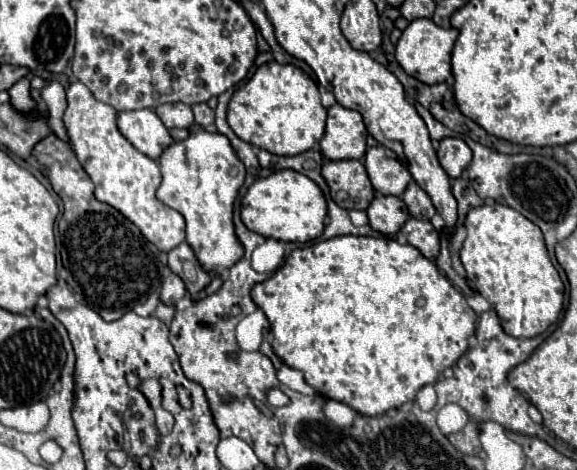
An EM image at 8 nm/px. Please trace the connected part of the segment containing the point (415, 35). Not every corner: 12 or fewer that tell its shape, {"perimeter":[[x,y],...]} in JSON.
{"perimeter":[[413,20],[395,58],[425,84],[451,76],[459,32]]}

